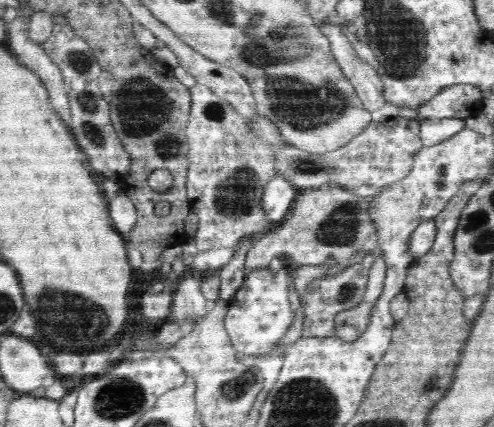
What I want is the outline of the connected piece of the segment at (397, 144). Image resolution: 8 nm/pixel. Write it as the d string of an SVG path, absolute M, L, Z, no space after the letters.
M385 116L371 121L365 130L343 147L322 154L309 153L285 141L274 155L274 168L299 191L334 183L361 197L375 197L384 187L402 180L413 167L414 155L422 148L418 119Z

